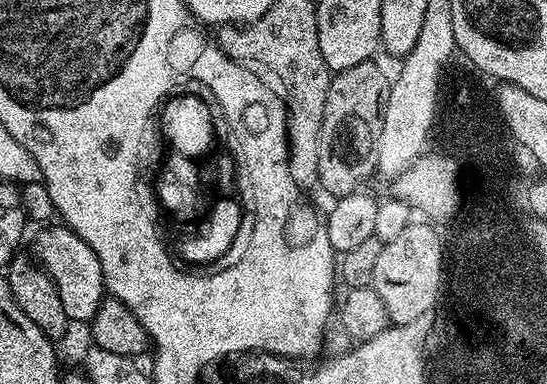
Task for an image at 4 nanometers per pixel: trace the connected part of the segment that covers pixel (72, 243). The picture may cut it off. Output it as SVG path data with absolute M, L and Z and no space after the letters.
M43 227L43 232L35 238L33 259L37 260L42 269L56 282L64 314L68 314L70 321L89 322L107 295L104 270L100 270L100 258L96 258L92 246L88 246L88 242L84 242L84 238L77 236L70 228L52 227Z

